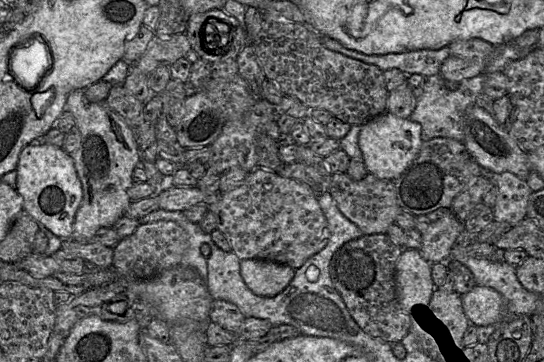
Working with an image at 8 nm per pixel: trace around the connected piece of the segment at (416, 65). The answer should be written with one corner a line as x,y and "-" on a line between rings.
320,36
321,43
330,51
377,66
381,71
397,68
406,75
421,74
425,78
438,76
443,61
450,56
449,47
421,49
386,55
367,55
345,48
338,41

